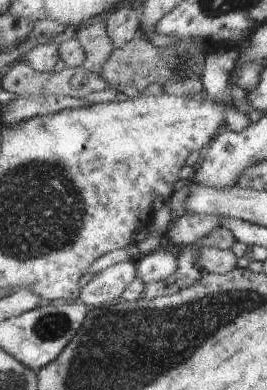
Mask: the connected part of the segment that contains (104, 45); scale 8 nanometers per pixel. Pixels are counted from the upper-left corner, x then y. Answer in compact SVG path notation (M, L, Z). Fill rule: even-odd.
M104 16L93 17L84 25L76 33L76 39L86 52L83 67L101 76L103 65L114 53L115 45L110 39Z

